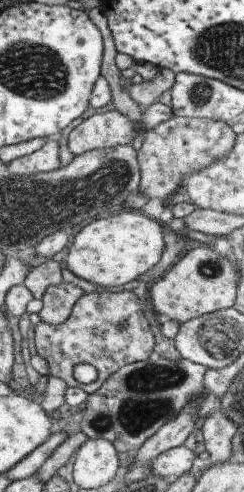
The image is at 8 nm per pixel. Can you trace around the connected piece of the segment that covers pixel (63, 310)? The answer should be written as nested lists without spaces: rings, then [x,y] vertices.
[[[70,283],[52,285],[41,297],[41,309],[37,312],[39,320],[48,326],[62,324],[71,313],[82,291]]]

